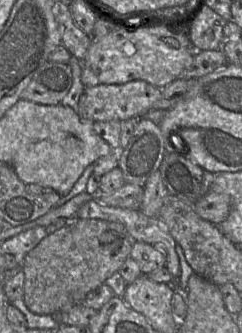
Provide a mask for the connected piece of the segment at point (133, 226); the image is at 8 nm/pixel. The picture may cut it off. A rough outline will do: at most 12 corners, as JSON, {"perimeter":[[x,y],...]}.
{"perimeter":[[91,200],[76,214],[121,224],[133,240],[162,250],[173,280],[181,273],[178,243],[165,224],[140,209]]}

